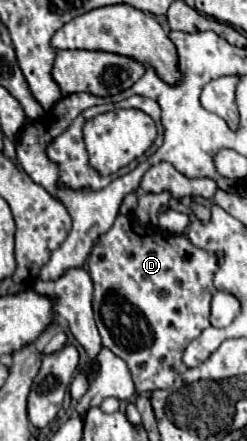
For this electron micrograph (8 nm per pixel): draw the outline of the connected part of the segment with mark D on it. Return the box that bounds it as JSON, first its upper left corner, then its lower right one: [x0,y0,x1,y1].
[87,216,219,394]

